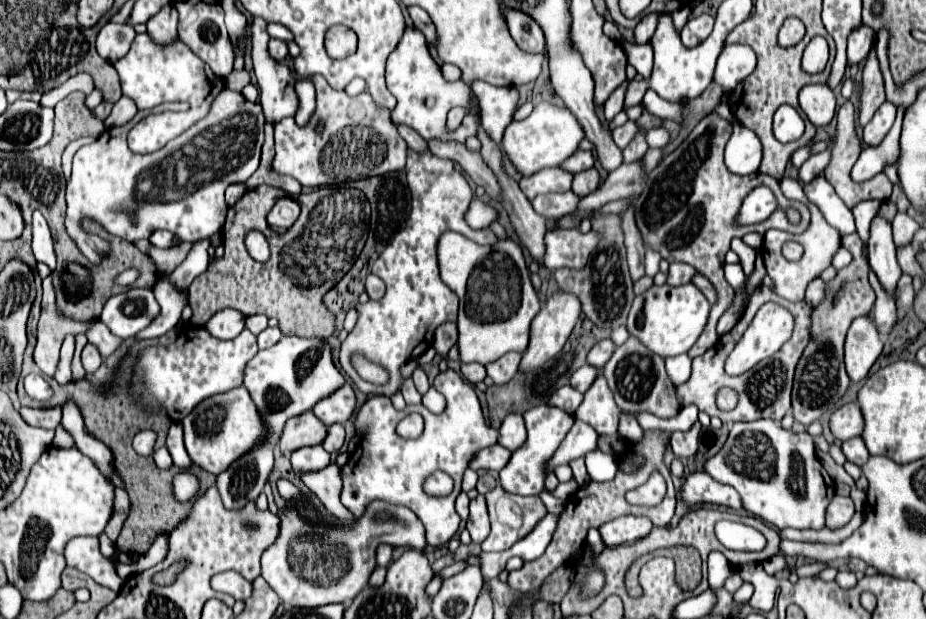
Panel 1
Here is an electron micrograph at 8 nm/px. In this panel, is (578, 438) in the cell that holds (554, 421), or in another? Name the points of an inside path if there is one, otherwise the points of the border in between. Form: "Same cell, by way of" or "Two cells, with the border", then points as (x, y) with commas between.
Two cells, with the border (545, 463), (547, 459), (551, 458), (551, 455), (556, 453), (561, 443), (566, 439), (572, 426), (574, 426), (575, 418)

